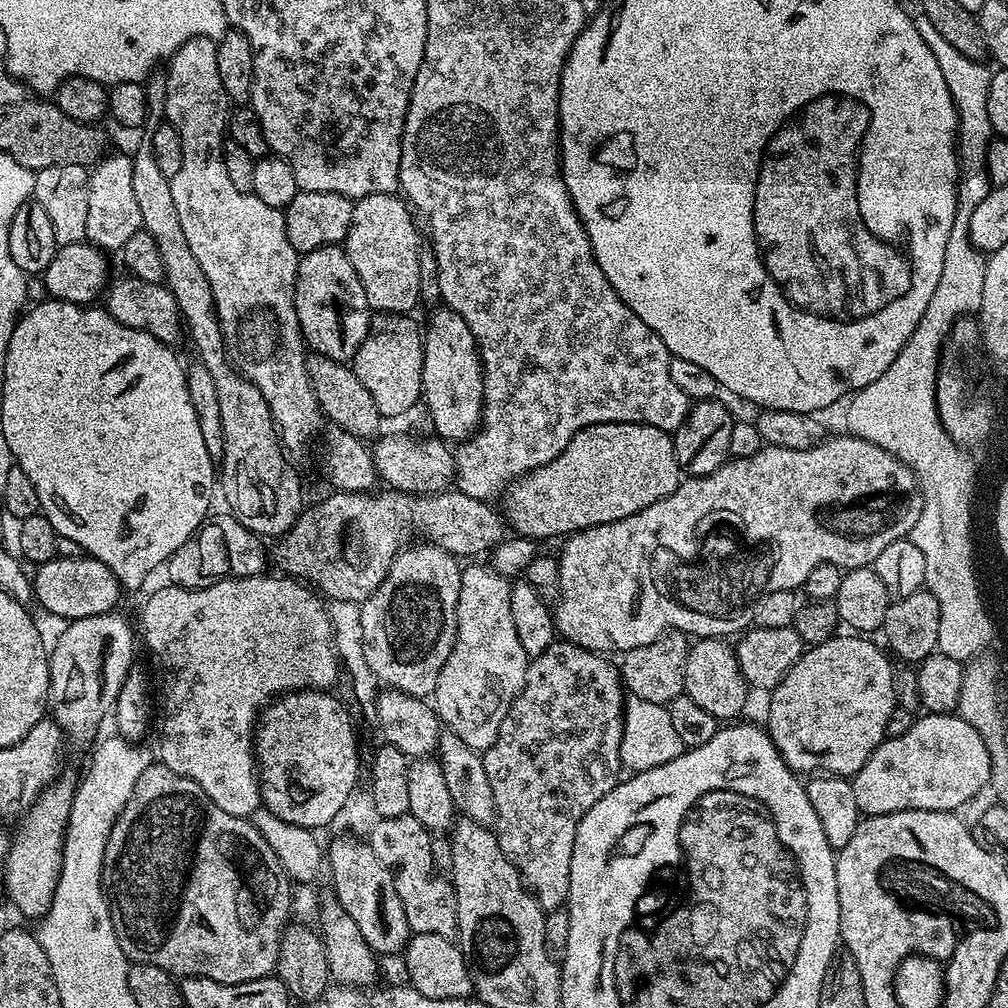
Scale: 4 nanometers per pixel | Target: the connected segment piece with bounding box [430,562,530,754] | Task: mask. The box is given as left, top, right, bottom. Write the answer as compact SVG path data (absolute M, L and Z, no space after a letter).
M472 562L472 564L463 569L460 573L460 589L458 590L458 630L456 631L456 641L454 642L454 650L450 650L450 658L446 658L446 666L442 666L442 670L438 674L438 682L436 689L430 697L431 703L436 709L437 716L440 717L440 723L445 729L454 734L458 734L458 738L462 738L462 742L466 742L466 746L470 746L475 752L483 754L488 747L500 736L500 727L502 726L502 718L506 718L506 714L510 710L512 700L516 697L517 692L521 692L524 688L524 679L528 673L528 665L530 658L526 654L526 650L522 650L522 642L518 642L518 630L514 630L514 617L510 614L510 590L512 584L509 577L498 574L491 566L484 562Z

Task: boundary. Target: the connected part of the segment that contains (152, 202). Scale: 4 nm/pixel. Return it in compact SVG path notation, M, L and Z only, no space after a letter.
M162 72L153 73L145 81L147 114L140 134L144 141L137 146L132 156L132 169L134 170L134 198L138 202L138 210L142 210L143 231L148 232L158 246L158 254L162 258L162 270L164 271L163 283L174 294L175 301L180 308L181 319L185 329L190 330L193 344L198 350L198 360L206 366L211 378L217 387L218 404L221 407L222 432L223 432L223 454L218 464L218 486L224 496L229 508L229 513L236 520L242 522L247 529L256 535L267 538L278 538L292 528L294 522L300 516L304 508L302 502L302 484L295 468L288 462L289 457L279 439L279 432L270 414L268 400L260 390L249 380L241 376L231 365L224 349L224 336L221 327L218 326L216 307L213 305L213 291L198 263L198 258L191 253L189 243L186 242L186 234L183 233L182 224L178 219L178 209L174 206L174 194L172 193L172 182L170 177L158 170L156 156L152 153L151 138L157 133L158 126L165 123L166 102L166 74Z

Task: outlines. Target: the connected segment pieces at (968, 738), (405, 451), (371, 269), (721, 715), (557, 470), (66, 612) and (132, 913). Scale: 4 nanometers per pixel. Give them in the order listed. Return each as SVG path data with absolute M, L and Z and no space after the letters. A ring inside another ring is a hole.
M933 712L913 719L906 734L884 739L870 754L870 758L866 758L866 766L862 766L862 770L858 770L850 781L861 813L864 816L881 816L902 810L956 812L967 800L974 799L983 788L985 791L991 779L992 763L982 734L978 734L978 730L974 730L974 726L970 726L970 722L958 714Z
M388 436L377 439L370 451L376 475L389 489L409 494L431 494L445 491L456 479L456 457L453 449L439 438L423 444L412 436ZM377 443L377 444L376 444ZM376 444L376 445L375 445Z
M391 192L370 194L353 203L350 230L342 247L350 258L350 266L354 266L354 274L358 274L358 282L362 282L362 290L366 290L366 302L373 313L408 314L413 311L412 307L415 309L419 305L419 256L422 243L412 216L413 209L399 195Z
M700 638L689 647L684 695L694 698L717 722L732 722L748 704L750 689L736 661L736 649L724 638Z
M595 424L578 430L558 458L512 481L502 493L502 515L517 537L533 542L548 540L551 536L567 538L574 532L618 522L646 510L646 506L654 506L654 502L674 494L681 479L682 469L669 433L649 424Z
M87 554L76 558L57 556L55 560L35 565L31 582L35 603L40 603L50 615L61 616L64 622L113 611L117 607L116 599L122 595L120 584L112 571Z
M159 762L146 766L146 770L138 774L138 782L134 790L130 790L130 798L122 814L117 816L116 821L112 823L112 833L108 839L108 845L104 847L104 867L112 872L112 888L110 884L106 892L112 910L112 929L118 938L118 946L122 946L129 961L158 966L174 978L201 976L202 978L214 978L214 982L226 982L227 984L250 982L254 978L262 978L275 973L286 986L289 997L297 1002L316 1000L330 987L328 959L323 939L317 933L315 936L307 923L292 922L292 925L284 932L284 923L293 915L292 884L283 866L278 862L274 850L270 850L266 838L262 838L260 831L252 825L251 819L226 814L226 810L218 810L218 806L210 802L210 798L204 793L202 786L198 786L198 782L190 782L190 778L182 778L182 774L174 774L174 770L170 770Z

